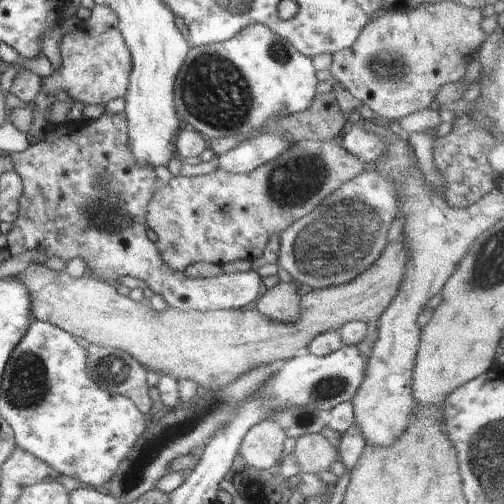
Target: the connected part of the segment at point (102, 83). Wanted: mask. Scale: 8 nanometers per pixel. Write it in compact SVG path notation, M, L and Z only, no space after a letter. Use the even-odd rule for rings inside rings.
M95 5L91 11L87 21L82 20L72 32L68 32L62 37L60 41L62 66L60 69L55 70L49 77L42 78L42 90L51 99L54 99L58 92L67 92L74 101L84 102L86 105L103 104L106 106L110 100L126 96L133 60L121 35L118 17L114 10L106 5Z

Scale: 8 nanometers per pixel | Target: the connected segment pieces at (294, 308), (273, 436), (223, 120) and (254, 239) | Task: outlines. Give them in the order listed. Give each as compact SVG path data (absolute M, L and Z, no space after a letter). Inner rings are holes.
M280 281L262 294L254 309L258 309L267 319L293 323L299 317L301 289L292 281Z
M262 421L246 433L239 445L239 454L254 468L277 469L286 454L284 442L287 437L276 422Z
M254 23L224 42L189 47L174 83L174 104L179 121L204 138L252 136L270 120L278 120L310 107L318 93L318 82L311 59L300 54L290 41L275 35L266 24Z
M302 139L291 144L289 149L286 149L282 155L277 159L264 163L262 166L255 168L249 173L229 173L220 168L214 169L212 172L206 175L197 177L185 177L183 174L177 177L172 177L166 184L160 183L159 189L152 197L150 204L147 206L147 223L150 229L156 232L158 236L157 249L161 252L162 258L165 260L167 267L172 267L174 271L184 271L191 264L197 262L207 262L208 264L225 265L236 261L248 261L252 263L256 259L262 257L268 240L274 236L274 234L282 234L292 223L300 220L303 216L310 214L320 204L324 198L329 194L332 194L335 190L338 190L344 183L350 182L353 178L356 178L362 173L365 163L358 160L353 154L350 154L339 142L334 139L330 141L312 141L308 139Z

